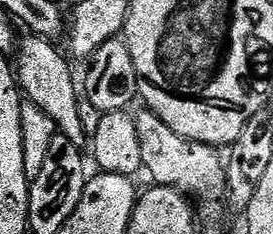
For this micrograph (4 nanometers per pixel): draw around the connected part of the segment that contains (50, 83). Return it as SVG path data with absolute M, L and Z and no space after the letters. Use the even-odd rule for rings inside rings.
M26 35L16 45L16 80L24 94L25 100L31 105L40 107L48 119L52 119L55 130L61 136L81 142L82 136L87 136L88 125L82 122L82 109L80 104L80 89L74 86L74 73L70 70L71 62L67 54L57 49L55 42L48 37ZM78 101L79 105L78 106ZM82 108L82 109L81 109Z

